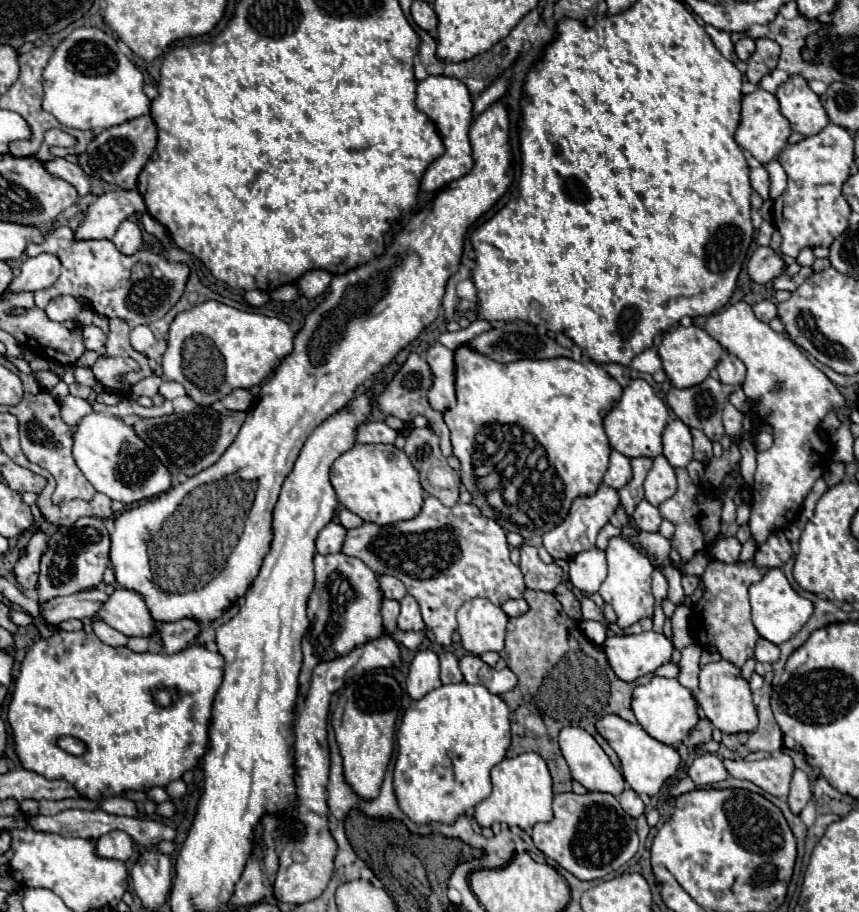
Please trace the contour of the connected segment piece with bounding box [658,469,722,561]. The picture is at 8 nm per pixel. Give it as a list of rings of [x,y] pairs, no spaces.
[[[676,469],[676,477],[678,477],[678,491],[674,493],[674,497],[666,499],[658,509],[660,509],[664,519],[668,519],[668,521],[672,521],[676,525],[676,533],[672,537],[672,547],[678,549],[682,559],[690,561],[694,557],[694,553],[704,551],[718,537],[722,505],[720,505],[718,499],[696,495],[698,487],[686,475],[686,469]]]

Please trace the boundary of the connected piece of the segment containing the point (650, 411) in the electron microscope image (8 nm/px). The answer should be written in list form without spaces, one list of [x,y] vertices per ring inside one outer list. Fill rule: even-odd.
[[[632,379],[620,401],[612,407],[612,411],[604,419],[604,429],[610,439],[610,447],[620,451],[622,455],[634,457],[658,457],[662,455],[662,431],[668,423],[668,407],[662,399],[656,397],[654,389],[644,379]]]

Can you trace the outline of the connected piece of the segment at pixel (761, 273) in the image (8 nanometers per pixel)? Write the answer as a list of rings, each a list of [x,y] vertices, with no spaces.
[[[768,245],[768,247],[758,247],[748,263],[748,273],[750,279],[756,283],[770,283],[772,279],[780,277],[786,269],[784,259]]]

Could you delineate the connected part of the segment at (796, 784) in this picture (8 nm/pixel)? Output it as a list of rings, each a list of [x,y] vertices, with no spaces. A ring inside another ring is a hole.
[[[796,769],[792,783],[790,783],[790,795],[788,795],[788,805],[790,805],[792,813],[800,813],[806,807],[806,803],[810,801],[810,797],[812,797],[810,779],[804,771]]]

